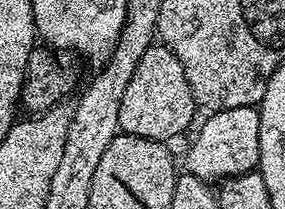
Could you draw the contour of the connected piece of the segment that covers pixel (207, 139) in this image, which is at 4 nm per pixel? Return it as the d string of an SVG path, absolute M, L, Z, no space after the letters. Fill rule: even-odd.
M235 106L235 110L209 112L202 122L189 153L185 156L188 175L209 182L220 182L230 176L242 176L260 165L259 122L261 113L256 107Z

